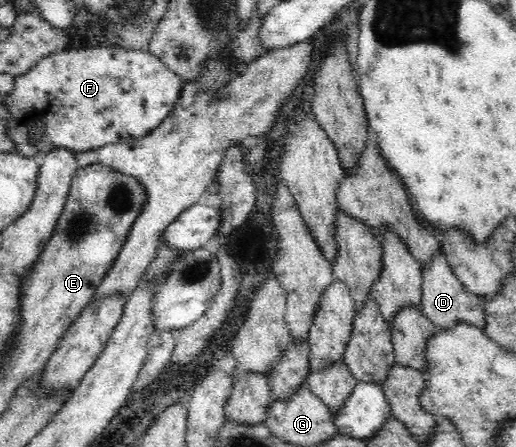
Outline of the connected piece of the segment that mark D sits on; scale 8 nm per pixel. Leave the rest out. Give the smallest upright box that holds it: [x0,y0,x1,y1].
[420,254,485,330]

